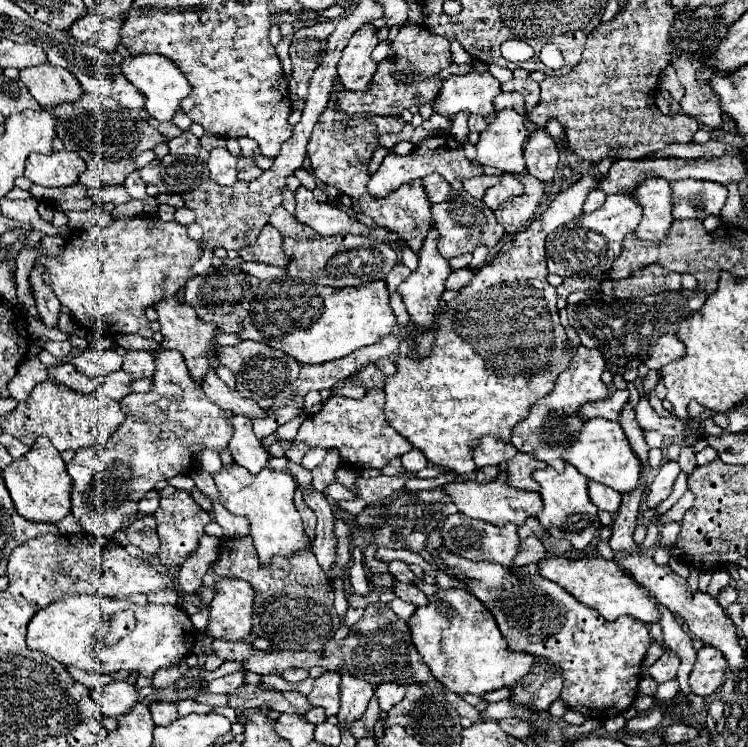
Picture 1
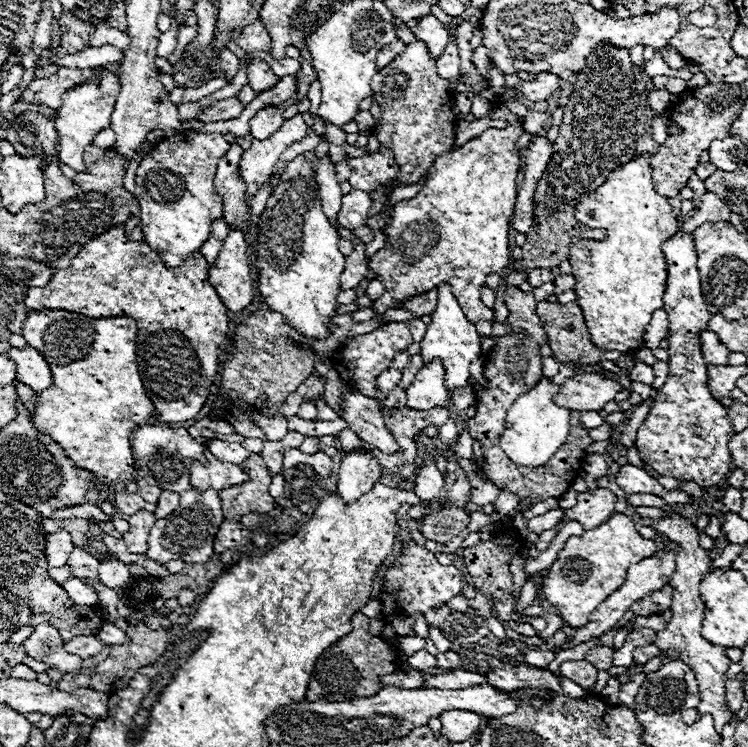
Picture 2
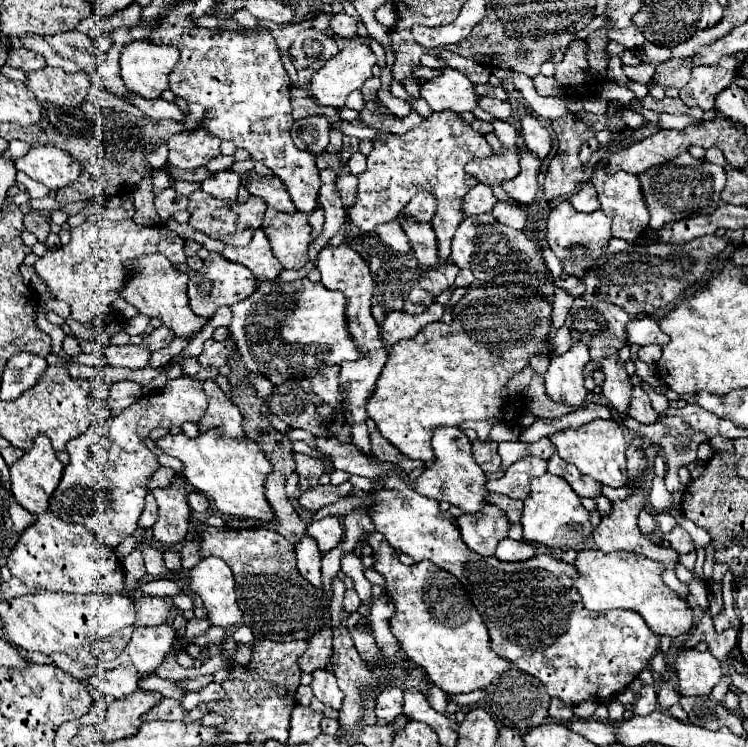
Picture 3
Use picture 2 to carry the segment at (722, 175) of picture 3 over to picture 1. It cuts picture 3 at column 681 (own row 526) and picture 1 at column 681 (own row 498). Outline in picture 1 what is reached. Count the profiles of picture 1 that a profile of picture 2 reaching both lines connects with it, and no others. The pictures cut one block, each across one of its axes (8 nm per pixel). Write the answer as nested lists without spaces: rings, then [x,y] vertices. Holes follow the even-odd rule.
[[[676,180],[670,182],[672,200],[674,200],[674,218],[688,220],[698,218],[704,220],[710,214],[720,214],[728,190],[718,182],[706,180]]]

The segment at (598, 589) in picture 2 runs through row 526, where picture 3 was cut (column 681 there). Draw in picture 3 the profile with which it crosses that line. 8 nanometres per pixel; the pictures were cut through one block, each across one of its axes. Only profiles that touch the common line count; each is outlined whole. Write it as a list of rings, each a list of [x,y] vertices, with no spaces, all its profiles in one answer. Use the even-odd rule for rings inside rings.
[[[580,550],[574,562],[578,578],[574,586],[582,594],[582,602],[588,610],[604,612],[612,608],[630,608],[638,612],[650,630],[658,636],[682,636],[694,626],[694,612],[688,600],[680,600],[676,592],[670,592],[662,580],[662,564],[638,554],[638,552],[602,552],[602,550]]]

